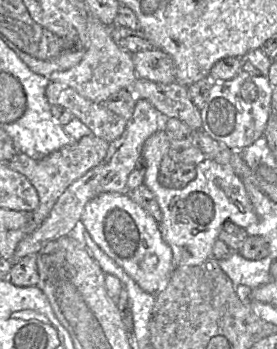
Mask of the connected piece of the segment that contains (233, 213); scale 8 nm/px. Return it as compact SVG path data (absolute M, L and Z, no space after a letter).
M163 129L155 132L144 143L142 156L147 163L145 185L155 196L162 213L160 232L173 255L175 269L195 266L212 258L212 249L222 225L230 221L244 229L258 221L243 181L228 166L206 158L196 165L196 177L183 189L164 187L160 184L159 170L163 157L171 150L168 136Z

